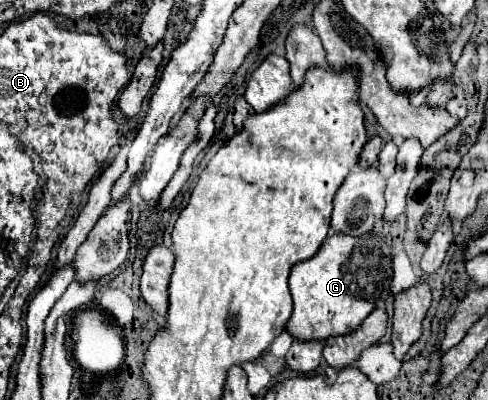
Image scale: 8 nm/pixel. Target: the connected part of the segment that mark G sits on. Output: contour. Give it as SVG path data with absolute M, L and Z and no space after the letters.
M332 233L320 247L314 259L302 261L294 265L290 273L290 293L294 297L294 311L286 323L286 331L296 339L328 339L334 335L346 335L376 309L378 301L386 301L390 297L390 283L392 283L392 255L384 255L382 249L372 249L370 243L374 241L374 233L366 237L350 237L346 233Z

